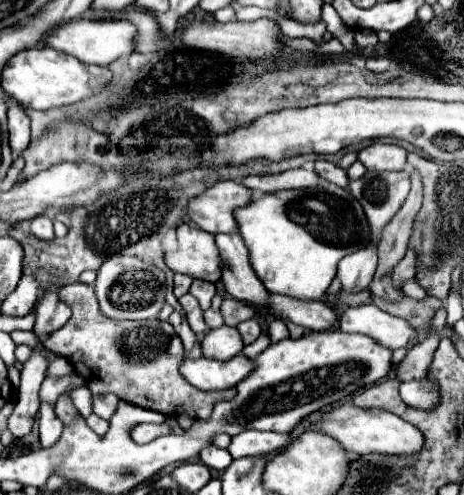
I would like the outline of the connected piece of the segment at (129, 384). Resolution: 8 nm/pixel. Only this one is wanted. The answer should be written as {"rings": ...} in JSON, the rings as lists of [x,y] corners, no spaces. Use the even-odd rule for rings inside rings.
{"rings":[[[85,283],[61,287],[59,297],[73,309],[73,315],[61,329],[51,333],[43,345],[47,351],[65,357],[75,373],[85,379],[85,385],[91,389],[91,393],[115,393],[127,403],[153,409],[163,415],[177,417],[187,413],[203,421],[209,419],[209,413],[217,401],[231,401],[237,395],[237,389],[199,391],[181,377],[179,367],[183,361],[183,343],[167,321],[107,319],[99,311],[93,287]]]}

